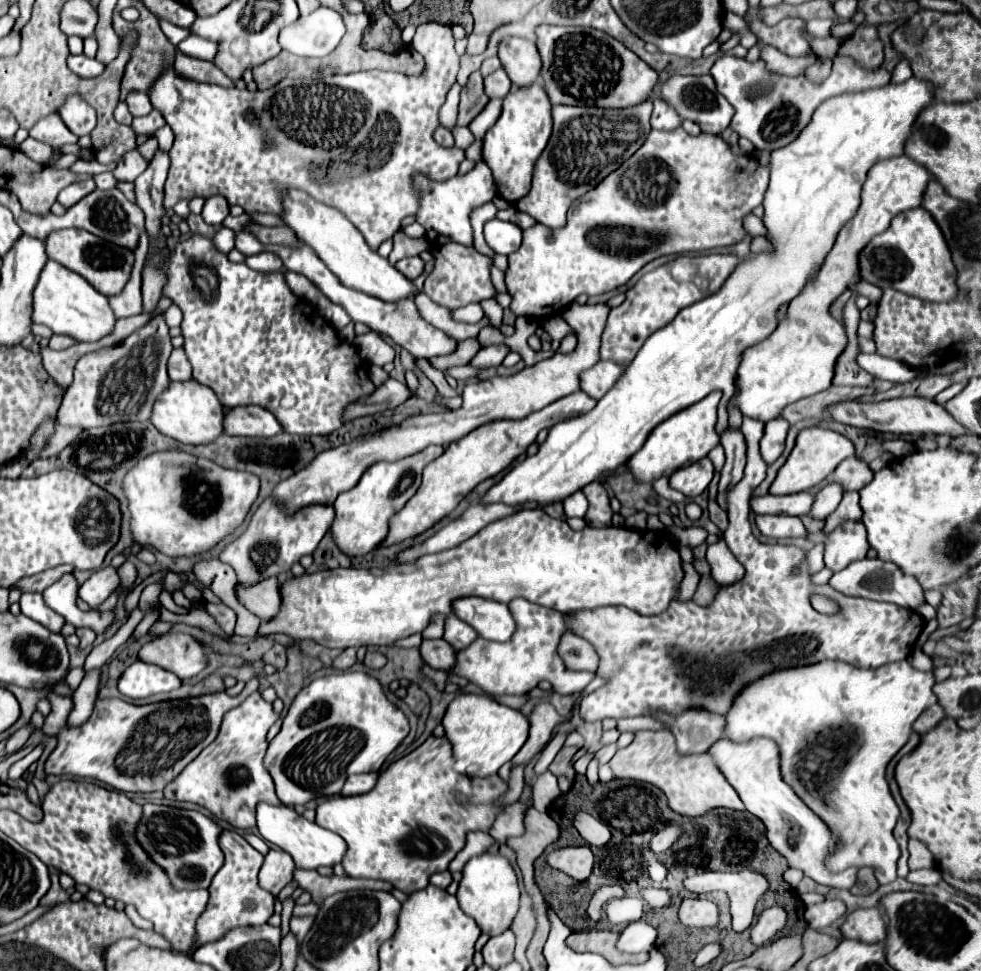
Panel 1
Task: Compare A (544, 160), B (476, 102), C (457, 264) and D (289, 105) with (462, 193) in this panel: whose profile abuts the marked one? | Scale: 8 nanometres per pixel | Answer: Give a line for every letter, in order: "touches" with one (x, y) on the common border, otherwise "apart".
A: apart
B: apart
C: touches (455, 241)
D: touches (431, 180)

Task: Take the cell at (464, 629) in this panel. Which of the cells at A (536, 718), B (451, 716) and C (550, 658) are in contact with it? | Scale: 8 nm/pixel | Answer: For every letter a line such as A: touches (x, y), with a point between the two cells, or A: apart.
A: apart
B: apart
C: touches (467, 645)

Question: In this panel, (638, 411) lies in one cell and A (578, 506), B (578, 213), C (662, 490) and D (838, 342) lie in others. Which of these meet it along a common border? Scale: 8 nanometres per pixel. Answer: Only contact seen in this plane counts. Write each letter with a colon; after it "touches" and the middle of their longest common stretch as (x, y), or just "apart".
A: touches (570, 495)
B: touches (767, 185)
C: apart
D: touches (846, 222)

